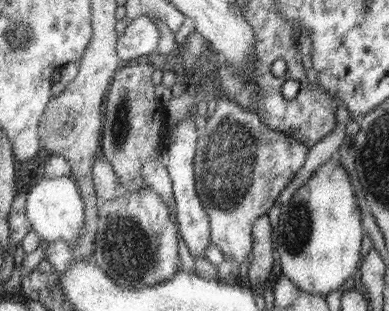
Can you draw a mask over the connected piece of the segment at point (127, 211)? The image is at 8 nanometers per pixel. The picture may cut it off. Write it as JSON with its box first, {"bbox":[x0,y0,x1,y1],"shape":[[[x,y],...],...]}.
{"bbox":[92,186,180,287],"shape":[[[150,186],[126,195],[119,193],[110,201],[100,201],[98,206],[92,261],[121,287],[154,286],[170,280],[180,271],[179,239],[179,227],[171,217],[171,207]]]}

